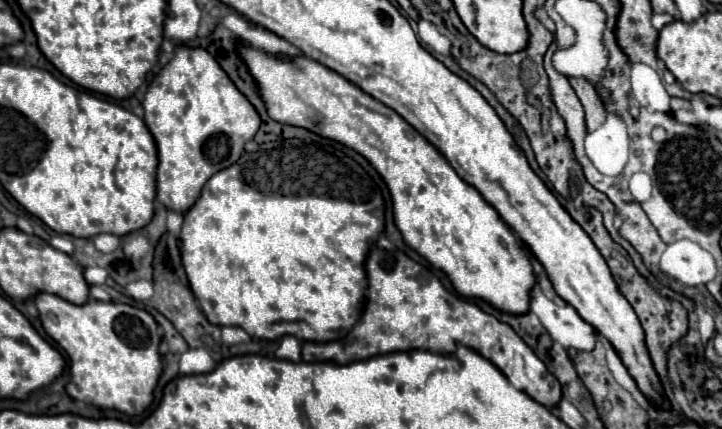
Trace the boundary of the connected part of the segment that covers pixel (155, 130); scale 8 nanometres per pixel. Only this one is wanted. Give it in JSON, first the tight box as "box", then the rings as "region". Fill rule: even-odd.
{"box":[142,46,260,214],"region":[[[176,46],[174,56],[150,82],[142,106],[144,122],[158,148],[156,196],[168,210],[180,214],[196,202],[212,174],[240,158],[244,144],[252,140],[260,126],[254,106],[202,48]]]}

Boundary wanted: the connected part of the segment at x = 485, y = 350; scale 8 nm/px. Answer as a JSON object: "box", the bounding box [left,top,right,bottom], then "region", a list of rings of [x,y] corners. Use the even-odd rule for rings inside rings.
{"box":[304,246,562,408],"region":[[[378,246],[370,248],[364,262],[368,276],[368,292],[364,298],[364,310],[360,320],[350,330],[346,340],[338,342],[304,342],[304,362],[334,360],[348,364],[392,350],[430,350],[430,352],[454,352],[456,346],[468,346],[490,360],[500,372],[530,398],[552,408],[562,396],[562,388],[546,364],[524,344],[524,340],[496,316],[484,312],[476,304],[464,302],[444,288],[444,284],[428,268],[408,258],[404,252],[388,252]],[[360,344],[360,346],[350,346]],[[556,384],[556,386],[554,386]]]}

